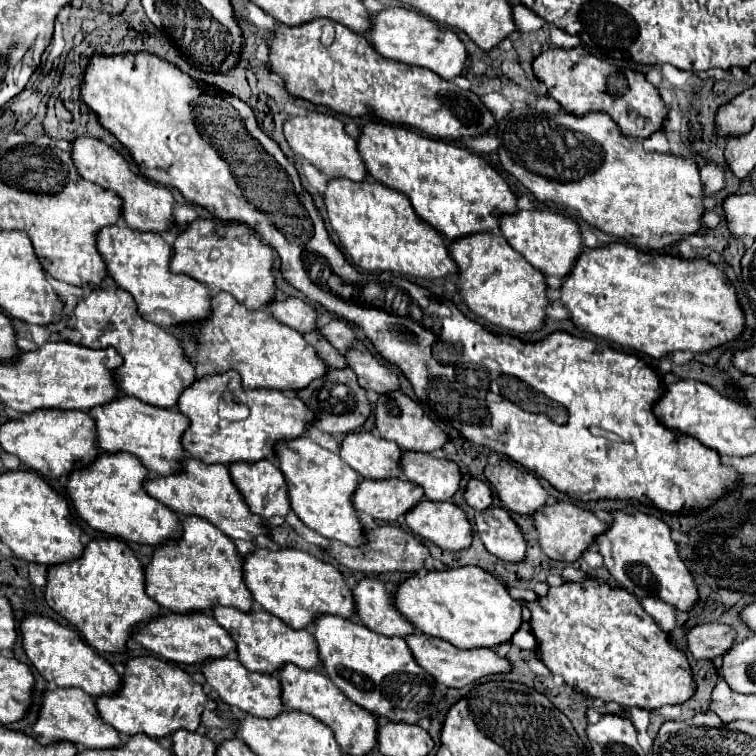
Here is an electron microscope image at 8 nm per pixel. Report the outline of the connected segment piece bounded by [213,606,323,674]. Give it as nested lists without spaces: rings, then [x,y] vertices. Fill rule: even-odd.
[[[215,606],[213,608],[215,620],[231,634],[231,638],[237,642],[237,658],[239,662],[251,670],[261,674],[275,674],[285,664],[297,664],[303,670],[321,670],[321,660],[317,654],[317,642],[311,632],[307,630],[293,630],[283,620],[269,612],[239,612],[235,608]]]

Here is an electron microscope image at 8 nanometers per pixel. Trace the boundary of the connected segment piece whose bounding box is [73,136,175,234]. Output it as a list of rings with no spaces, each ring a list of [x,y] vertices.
[[[85,136],[77,138],[73,142],[73,162],[85,180],[99,184],[101,188],[115,190],[123,198],[123,220],[127,222],[129,228],[139,230],[139,232],[161,234],[175,226],[175,218],[173,218],[173,202],[175,200],[173,200],[171,190],[137,176],[129,168],[127,160],[119,152],[115,152],[111,146],[107,146],[103,140],[85,138]]]

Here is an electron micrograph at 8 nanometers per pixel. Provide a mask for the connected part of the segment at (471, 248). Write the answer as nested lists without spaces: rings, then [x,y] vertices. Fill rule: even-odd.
[[[501,234],[467,236],[465,240],[457,240],[457,244],[449,244],[449,254],[459,264],[457,286],[459,286],[459,294],[463,296],[463,300],[467,302],[471,312],[475,312],[483,320],[487,320],[495,326],[501,326],[509,332],[515,332],[515,334],[533,334],[543,328],[545,318],[547,318],[545,308],[549,306],[545,276],[541,270],[533,268],[519,252],[515,252]]]

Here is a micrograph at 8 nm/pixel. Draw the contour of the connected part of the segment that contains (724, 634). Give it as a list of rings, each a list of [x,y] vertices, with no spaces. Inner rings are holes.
[[[711,622],[689,630],[687,646],[697,660],[713,660],[729,652],[731,646],[735,644],[735,638],[737,634],[731,626],[721,622]]]

